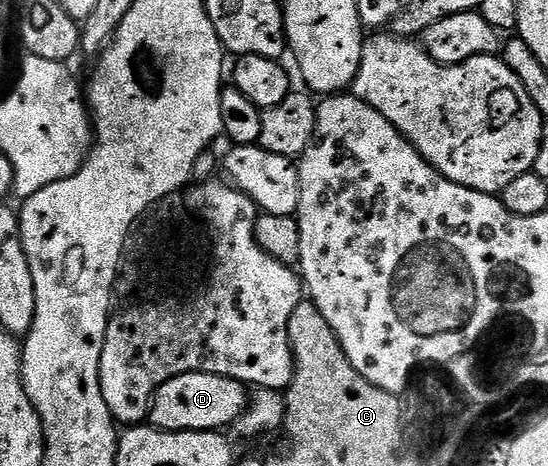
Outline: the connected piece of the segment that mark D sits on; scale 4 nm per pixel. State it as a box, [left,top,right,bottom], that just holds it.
[149,373,248,431]

